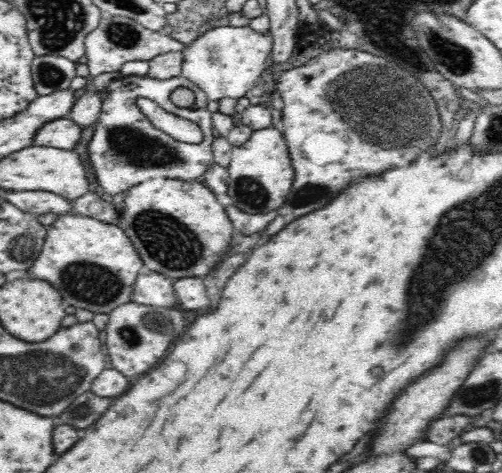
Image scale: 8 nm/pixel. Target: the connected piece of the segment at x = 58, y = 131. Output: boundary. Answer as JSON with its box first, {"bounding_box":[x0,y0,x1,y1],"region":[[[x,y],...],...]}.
{"bounding_box":[34,117,83,150],"region":[[[70,117],[60,118],[54,122],[48,122],[36,138],[34,144],[38,146],[49,146],[52,148],[74,150],[74,146],[82,140],[83,128]]]}

